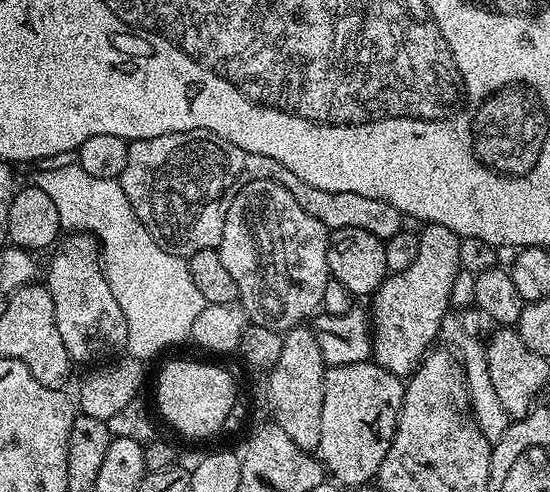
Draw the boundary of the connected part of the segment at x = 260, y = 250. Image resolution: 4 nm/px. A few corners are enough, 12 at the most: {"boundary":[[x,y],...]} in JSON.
{"boundary":[[283,185],[238,190],[217,246],[250,324],[321,306],[329,231]]}

